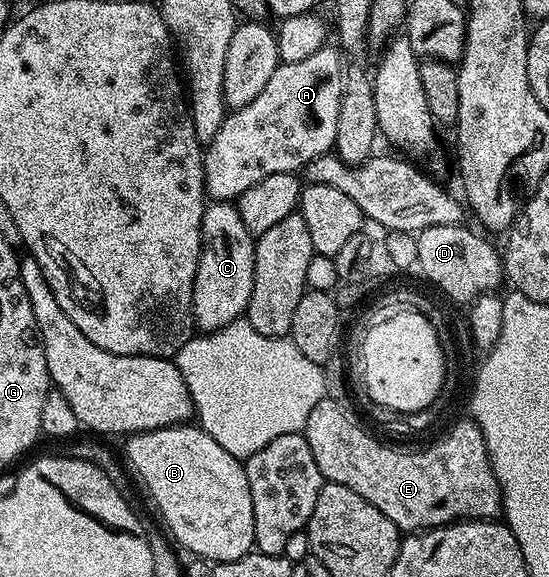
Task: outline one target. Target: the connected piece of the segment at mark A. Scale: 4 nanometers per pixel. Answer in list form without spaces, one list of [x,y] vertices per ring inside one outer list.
[[[323,46],[316,50],[316,54],[311,54],[300,62],[279,63],[257,98],[252,98],[248,106],[235,108],[226,115],[220,130],[216,132],[216,138],[205,145],[202,158],[206,195],[211,201],[237,201],[244,194],[244,190],[264,182],[268,174],[297,173],[333,149],[336,118],[340,114],[344,60],[337,47],[330,47]]]

